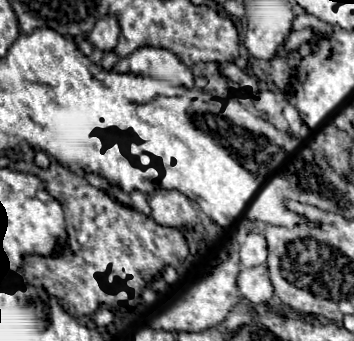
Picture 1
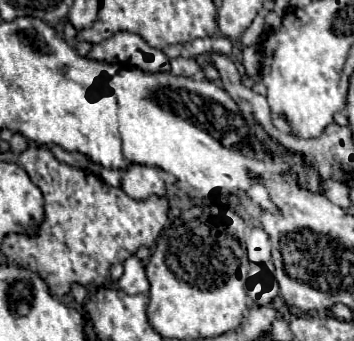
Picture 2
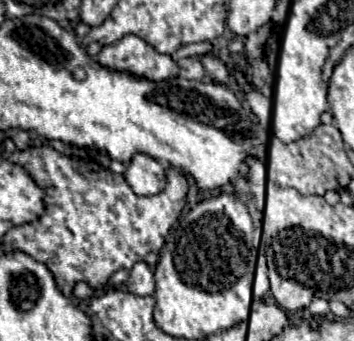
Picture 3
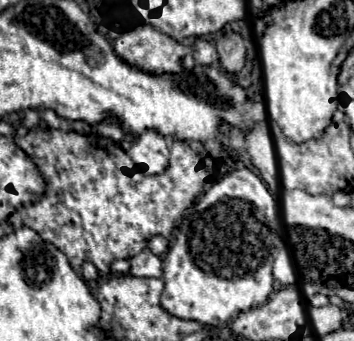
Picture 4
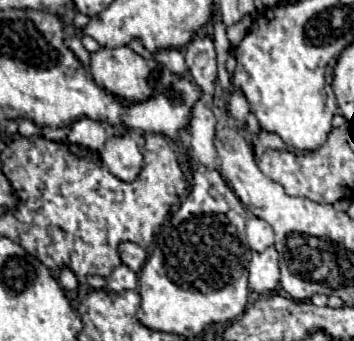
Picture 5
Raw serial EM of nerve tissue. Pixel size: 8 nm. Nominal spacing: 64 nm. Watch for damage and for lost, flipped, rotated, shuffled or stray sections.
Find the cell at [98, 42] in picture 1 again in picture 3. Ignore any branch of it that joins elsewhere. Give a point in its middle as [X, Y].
[98, 2]

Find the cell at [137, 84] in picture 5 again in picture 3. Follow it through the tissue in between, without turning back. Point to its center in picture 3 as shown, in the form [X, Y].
[133, 54]

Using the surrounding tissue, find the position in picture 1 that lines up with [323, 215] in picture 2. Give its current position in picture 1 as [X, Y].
[324, 221]

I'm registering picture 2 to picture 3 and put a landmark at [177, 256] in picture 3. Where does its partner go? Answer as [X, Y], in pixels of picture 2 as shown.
[168, 255]

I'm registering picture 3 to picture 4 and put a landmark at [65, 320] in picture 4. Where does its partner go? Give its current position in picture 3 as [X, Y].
[52, 336]

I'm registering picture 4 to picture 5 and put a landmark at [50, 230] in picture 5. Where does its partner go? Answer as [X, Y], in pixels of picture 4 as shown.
[68, 216]

